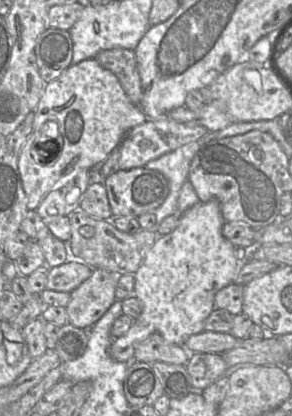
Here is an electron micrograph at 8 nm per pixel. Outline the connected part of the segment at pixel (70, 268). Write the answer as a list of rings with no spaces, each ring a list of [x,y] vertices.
[[[69,261],[60,266],[49,268],[46,290],[71,293],[91,276],[93,270],[86,263]]]

